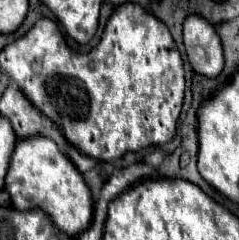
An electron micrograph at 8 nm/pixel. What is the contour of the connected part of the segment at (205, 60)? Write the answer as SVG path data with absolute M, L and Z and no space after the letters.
M187 16L183 22L183 44L197 74L215 78L223 70L223 50L215 28L201 16Z

